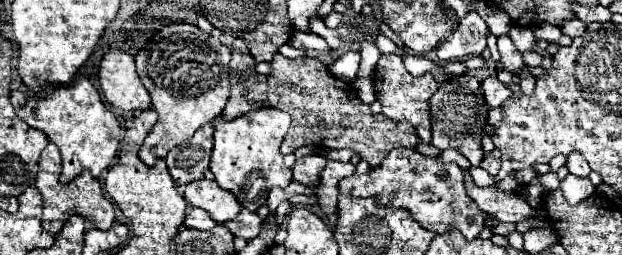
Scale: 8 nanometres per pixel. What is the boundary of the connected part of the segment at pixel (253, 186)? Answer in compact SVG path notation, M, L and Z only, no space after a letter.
M257 108L241 118L221 120L215 124L215 146L209 168L215 174L217 184L225 190L231 190L237 200L253 212L265 204L271 188L285 188L291 182L291 170L283 164L283 156L279 152L289 124L289 114L273 108Z

